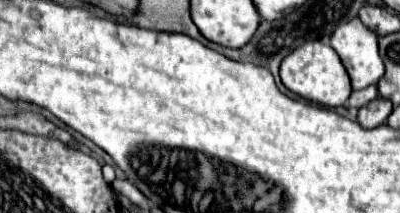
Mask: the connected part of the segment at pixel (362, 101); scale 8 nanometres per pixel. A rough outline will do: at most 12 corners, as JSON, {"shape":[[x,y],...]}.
{"shape":[[375,85],[353,91],[347,103],[351,107],[367,105],[379,93]]}

